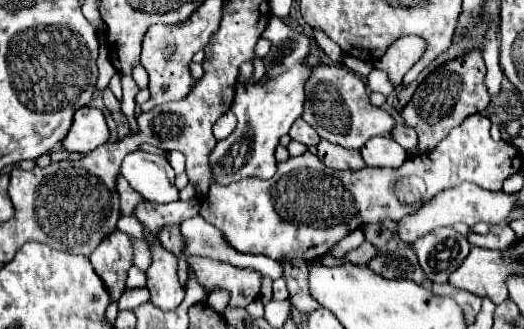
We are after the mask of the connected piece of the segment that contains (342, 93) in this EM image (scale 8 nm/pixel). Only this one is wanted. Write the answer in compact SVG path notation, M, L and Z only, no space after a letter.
M315 64L309 70L311 74L305 82L305 106L301 118L309 122L323 140L359 150L371 136L391 138L395 120L389 112L369 102L367 86L359 74L349 68L329 64Z

